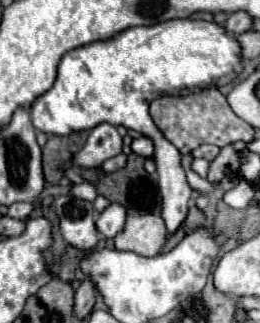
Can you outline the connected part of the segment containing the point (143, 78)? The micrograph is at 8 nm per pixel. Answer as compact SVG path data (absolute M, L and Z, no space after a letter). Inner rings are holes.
M188 18L188 20L168 20L154 26L128 28L106 42L104 40L92 42L88 46L80 46L64 54L58 66L58 76L54 86L32 104L30 116L36 130L44 134L52 134L52 136L66 136L70 132L92 130L96 124L102 124L102 122L108 122L112 126L122 124L130 130L150 136L156 144L154 162L158 168L158 186L162 194L162 220L166 224L168 234L174 234L188 216L192 188L188 186L184 168L180 166L180 152L156 130L148 114L148 104L162 94L190 94L208 86L226 84L232 78L236 78L240 72L242 72L242 62L240 62L240 44L236 42L236 36L214 22Z

